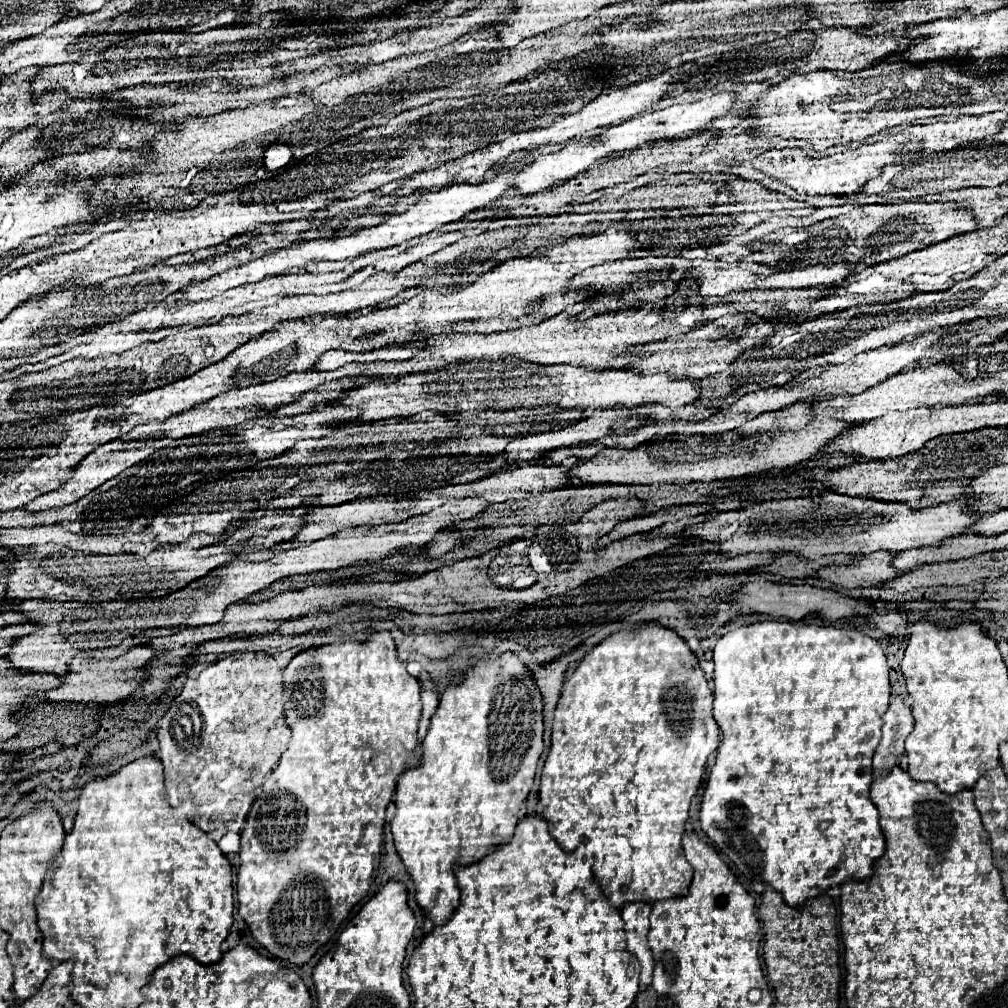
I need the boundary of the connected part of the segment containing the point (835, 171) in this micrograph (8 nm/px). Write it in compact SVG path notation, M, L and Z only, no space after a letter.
M886 138L882 142L860 146L858 150L846 150L842 154L832 154L824 158L812 158L806 154L806 150L796 148L792 150L792 160L778 160L780 150L768 150L760 154L754 160L754 168L784 180L788 186L792 186L798 194L854 194L872 178L876 178L876 168L882 168L886 164L886 154L894 150L894 140Z

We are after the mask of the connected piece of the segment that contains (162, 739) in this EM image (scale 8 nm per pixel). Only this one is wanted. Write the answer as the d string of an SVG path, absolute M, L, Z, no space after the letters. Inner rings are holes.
M236 652L236 654L228 654L224 658L220 658L218 662L210 664L208 668L204 668L196 678L188 678L184 682L182 692L172 700L170 708L166 710L166 714L160 718L160 726L158 726L158 742L160 742L160 752L162 752L162 764L164 764L164 782L166 782L166 792L170 798L170 806L174 810L178 810L180 814L184 814L188 820L192 820L198 828L202 828L204 832L212 834L214 840L218 840L226 830L228 830L228 820L232 816L246 816L252 802L256 800L256 796L260 794L260 786L264 782L264 778L272 772L272 768L276 766L276 762L280 760L282 752L288 748L288 740L290 740L290 730L286 726L286 714L284 714L284 684L282 684L282 672L280 672L280 664L278 664L278 654L266 654L266 652ZM184 704L194 708L194 714L184 714Z

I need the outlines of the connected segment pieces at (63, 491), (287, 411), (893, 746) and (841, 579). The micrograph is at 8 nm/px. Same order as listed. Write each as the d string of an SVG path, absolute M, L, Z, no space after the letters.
M168 436L168 438L138 438L138 440L112 440L112 442L106 442L106 444L98 446L94 452L90 452L88 456L82 458L82 462L72 470L72 478L66 484L62 484L60 490L48 492L48 494L38 496L36 500L32 500L30 510L38 512L38 510L50 510L50 508L60 508L60 506L72 504L72 502L80 500L82 496L86 496L88 492L92 492L94 488L98 488L100 484L104 484L108 478L120 474L124 468L130 468L132 464L138 464L140 460L148 458L156 450L168 446L170 440L174 440L174 438Z
M320 390L320 392L308 392L304 394L302 398L294 400L294 404L288 404L288 406L282 406L274 412L274 416L296 416L296 414L304 414L308 412L314 404L320 404L320 402L328 402L328 400L334 400L336 390Z
M892 696L892 702L882 716L882 740L874 754L874 774L884 776L890 772L894 764L900 762L900 756L904 754L904 740L912 732L914 718L910 714L910 708L904 704L900 696Z
M874 552L872 556L858 556L852 564L846 566L826 566L820 572L816 572L816 576L822 580L830 580L832 584L840 584L844 588L880 586L902 574L892 568L894 556L894 552Z

